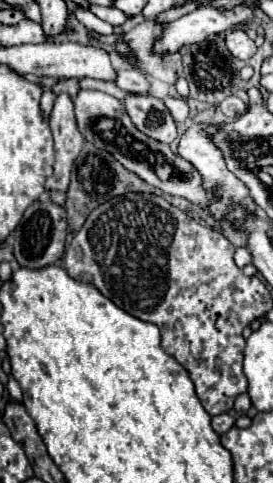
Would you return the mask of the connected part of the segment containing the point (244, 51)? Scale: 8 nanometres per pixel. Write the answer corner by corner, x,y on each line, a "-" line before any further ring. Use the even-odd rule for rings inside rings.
232,29
226,31
224,35
226,35
226,45
234,57
250,59
256,53
256,43
242,29

